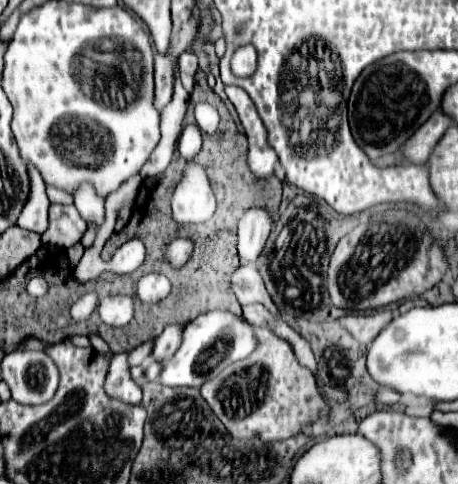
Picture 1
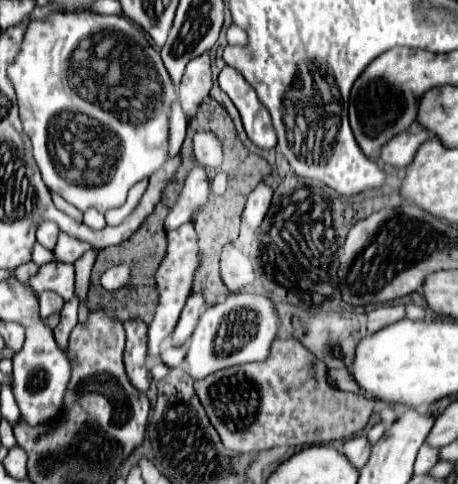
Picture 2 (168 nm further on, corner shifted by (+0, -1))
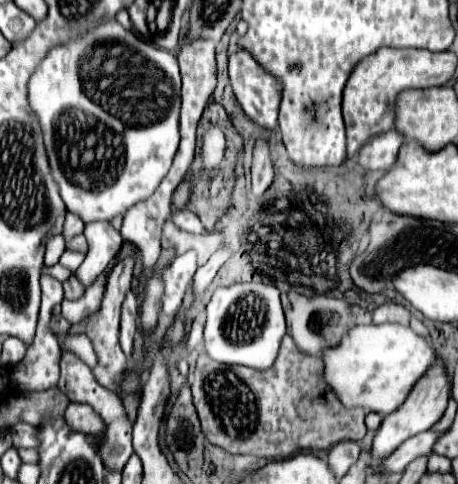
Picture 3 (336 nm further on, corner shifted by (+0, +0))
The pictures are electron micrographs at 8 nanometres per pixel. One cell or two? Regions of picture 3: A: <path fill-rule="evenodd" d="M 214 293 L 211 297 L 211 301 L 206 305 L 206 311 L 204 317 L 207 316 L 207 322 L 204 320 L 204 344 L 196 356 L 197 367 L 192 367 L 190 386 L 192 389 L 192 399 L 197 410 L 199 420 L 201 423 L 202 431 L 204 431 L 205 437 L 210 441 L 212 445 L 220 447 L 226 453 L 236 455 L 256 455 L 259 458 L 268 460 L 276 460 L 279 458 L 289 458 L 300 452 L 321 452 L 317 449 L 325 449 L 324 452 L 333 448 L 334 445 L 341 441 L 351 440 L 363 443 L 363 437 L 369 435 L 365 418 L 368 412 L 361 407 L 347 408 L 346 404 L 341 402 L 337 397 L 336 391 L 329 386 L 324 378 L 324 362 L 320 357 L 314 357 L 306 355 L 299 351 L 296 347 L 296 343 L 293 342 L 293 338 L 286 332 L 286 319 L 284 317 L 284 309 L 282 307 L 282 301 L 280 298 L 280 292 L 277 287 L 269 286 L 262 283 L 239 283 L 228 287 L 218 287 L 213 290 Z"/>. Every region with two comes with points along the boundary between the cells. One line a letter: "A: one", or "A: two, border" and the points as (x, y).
A: two, border (286, 332), (273, 364), (262, 370), (243, 364), (220, 363), (210, 358), (202, 348)

